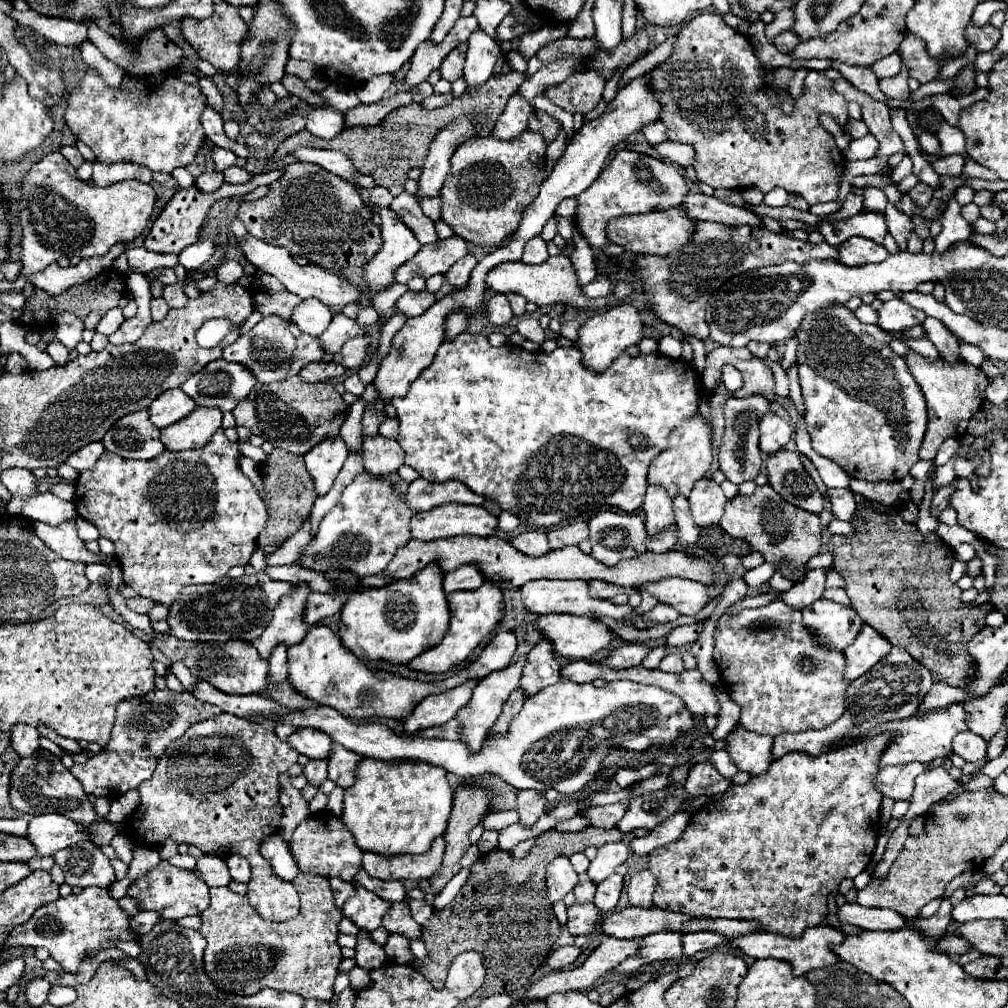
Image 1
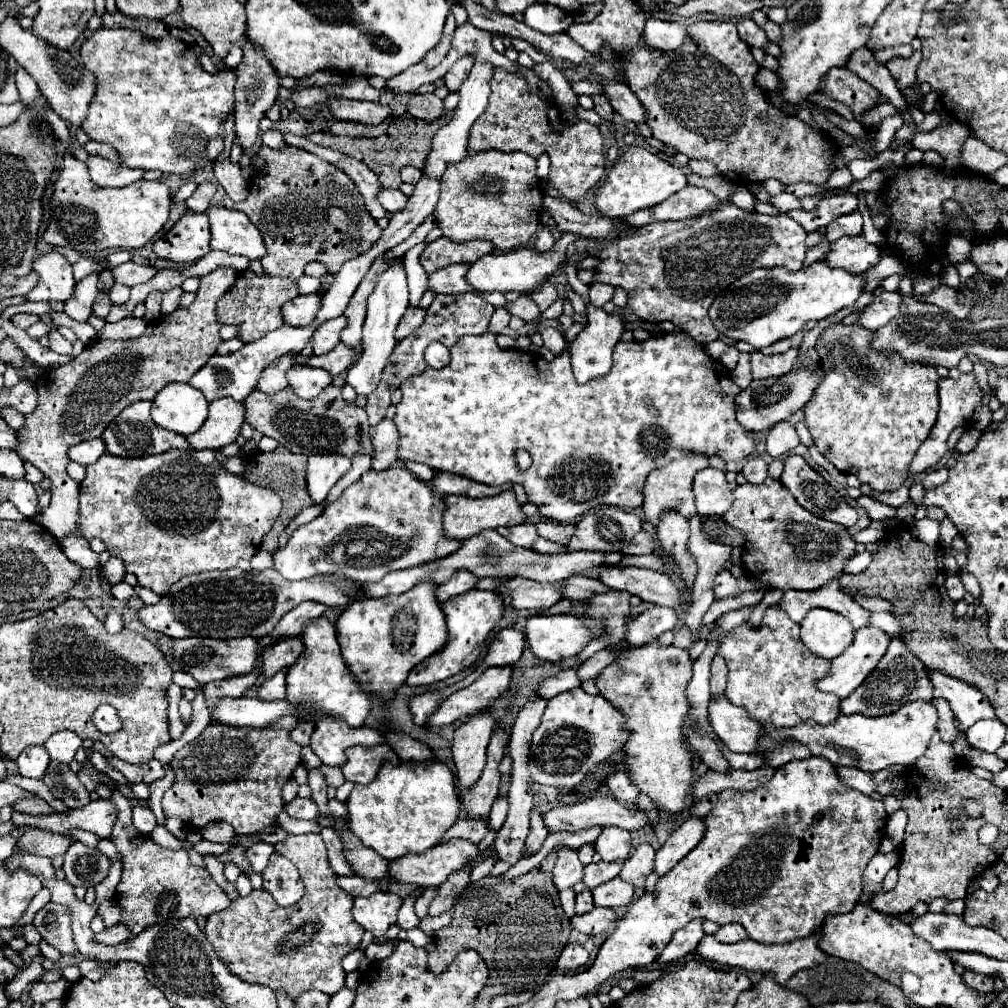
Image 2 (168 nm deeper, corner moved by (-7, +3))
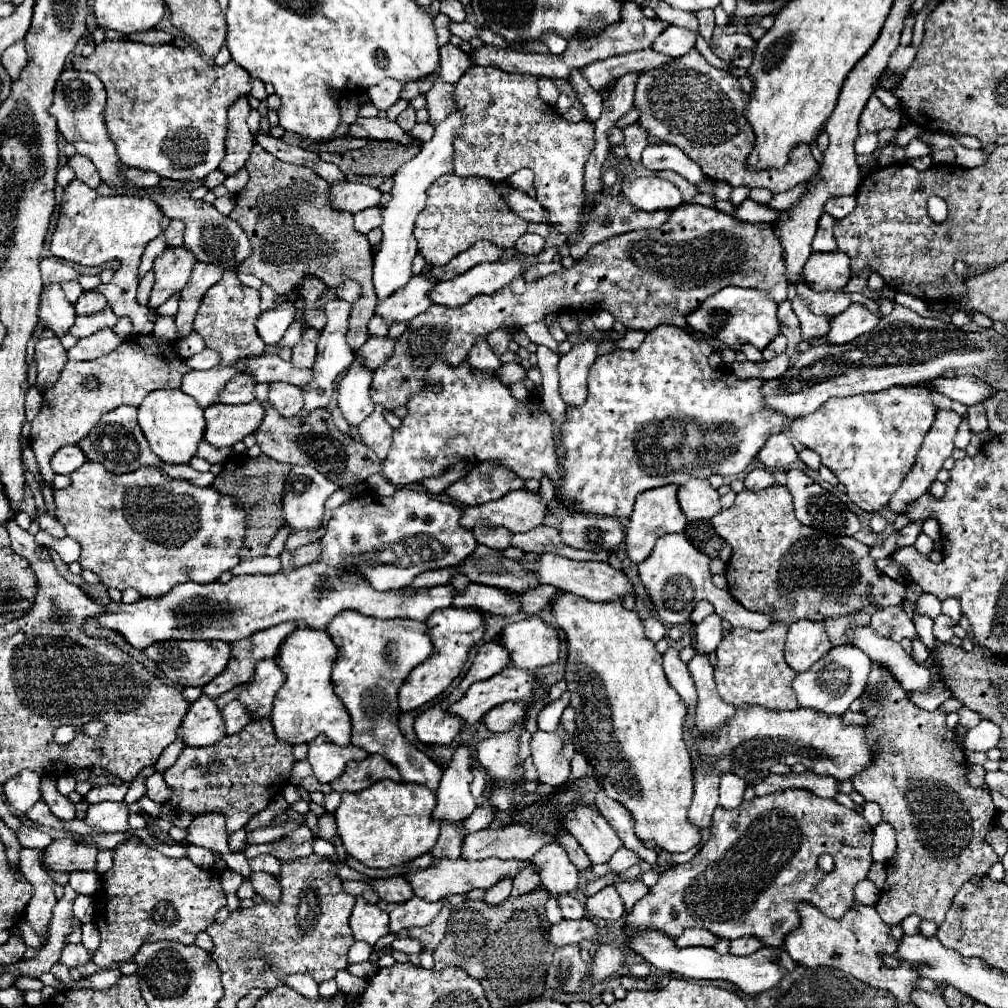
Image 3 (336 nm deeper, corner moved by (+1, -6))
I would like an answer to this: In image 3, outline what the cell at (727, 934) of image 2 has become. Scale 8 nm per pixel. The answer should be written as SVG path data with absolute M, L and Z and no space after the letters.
M741 937L741 939L735 939L729 943L729 953L731 955L751 955L755 953L757 949L761 949L761 941L759 939L747 939L747 937Z

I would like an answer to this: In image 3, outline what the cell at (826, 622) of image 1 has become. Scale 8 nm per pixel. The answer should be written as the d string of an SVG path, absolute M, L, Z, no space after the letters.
M799 619L789 625L785 643L785 661L797 673L807 671L831 649L831 639L823 623L813 623L811 619Z

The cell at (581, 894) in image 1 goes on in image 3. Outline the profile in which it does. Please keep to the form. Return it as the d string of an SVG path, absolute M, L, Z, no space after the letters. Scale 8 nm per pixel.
M621 847L621 849L617 851L617 855L611 857L611 861L609 861L609 869L611 869L613 875L621 875L623 871L627 871L629 867L633 867L633 865L637 865L637 863L639 863L639 857L633 855L633 851Z

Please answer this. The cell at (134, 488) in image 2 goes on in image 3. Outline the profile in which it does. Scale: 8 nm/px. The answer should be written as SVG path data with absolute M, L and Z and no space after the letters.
M87 461L83 467L79 467L77 471L71 473L71 485L67 489L55 491L53 497L55 497L55 505L57 505L55 515L57 515L59 523L65 527L67 535L73 537L81 545L81 559L79 559L81 567L91 569L93 573L97 573L105 587L113 587L113 589L119 589L119 591L135 589L135 591L141 593L141 597L155 599L155 597L165 595L167 591L171 591L173 585L183 583L183 581L213 583L213 581L217 581L221 577L221 573L231 571L241 561L239 553L245 547L245 531L247 531L247 525L249 525L249 511L241 509L231 495L221 495L215 487L199 487L199 485L193 485L193 483L189 483L185 479L173 479L167 473L163 473L161 469L157 469L157 467L141 467L141 469L133 471L133 473L111 473L105 467L101 467L101 463Z

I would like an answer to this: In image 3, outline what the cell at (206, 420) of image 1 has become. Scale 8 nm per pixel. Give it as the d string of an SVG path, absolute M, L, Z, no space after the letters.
M253 400L247 405L223 405L223 403L217 403L217 405L211 405L207 411L205 411L205 421L207 421L207 429L205 429L205 441L217 449L223 449L223 447L233 447L237 441L243 441L245 435L253 433L261 423L263 419L263 403Z

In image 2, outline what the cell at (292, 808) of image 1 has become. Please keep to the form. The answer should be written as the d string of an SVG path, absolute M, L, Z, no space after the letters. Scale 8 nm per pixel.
M299 834L299 836L289 836L285 842L275 844L275 852L289 858L299 874L301 880L305 882L305 894L295 906L279 906L271 894L265 894L263 890L253 890L247 898L237 898L231 902L229 908L223 912L215 912L207 918L205 926L205 936L217 950L217 956L221 956L233 974L237 974L241 980L249 984L263 984L269 988L285 988L289 998L297 998L297 994L307 992L307 990L321 990L329 996L339 992L345 986L345 972L341 968L343 956L351 954L353 950L359 948L361 936L365 930L353 922L353 896L345 894L337 886L337 874L329 866L327 860L327 848L325 842L319 834Z

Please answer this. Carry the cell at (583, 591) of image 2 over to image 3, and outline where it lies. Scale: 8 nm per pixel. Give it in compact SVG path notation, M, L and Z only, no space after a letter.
M539 585L535 589L525 591L523 595L519 595L521 603L523 603L523 613L527 615L537 615L539 611L543 611L547 605L553 603L553 597L561 595L561 589L549 587L549 585Z

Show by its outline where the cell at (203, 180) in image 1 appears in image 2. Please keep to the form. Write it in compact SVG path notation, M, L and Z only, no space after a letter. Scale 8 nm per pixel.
M203 182L197 186L195 194L185 202L185 208L191 210L191 212L205 212L209 206L211 206L211 196L215 194L215 186L211 182Z

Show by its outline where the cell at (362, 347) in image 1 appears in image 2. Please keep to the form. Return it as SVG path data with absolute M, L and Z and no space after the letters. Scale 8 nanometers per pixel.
M335 346L331 352L323 354L323 356L309 356L307 360L307 366L315 366L315 368L323 368L327 370L331 376L337 376L341 372L345 372L351 362L353 362L353 348L347 348L347 346Z

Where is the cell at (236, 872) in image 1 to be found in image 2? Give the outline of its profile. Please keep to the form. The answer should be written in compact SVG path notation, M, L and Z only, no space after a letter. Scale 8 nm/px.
M257 842L257 844L251 844L247 848L247 858L251 862L251 866L257 870L257 872L263 872L267 862L269 862L269 856L275 852L275 848L271 844L265 844L265 842Z

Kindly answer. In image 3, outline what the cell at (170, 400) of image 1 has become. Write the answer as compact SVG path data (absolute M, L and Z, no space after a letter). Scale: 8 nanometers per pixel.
M159 389L153 391L141 405L139 405L139 425L157 457L165 463L189 463L195 455L199 441L205 433L205 419L203 409L197 401L185 395L181 389Z

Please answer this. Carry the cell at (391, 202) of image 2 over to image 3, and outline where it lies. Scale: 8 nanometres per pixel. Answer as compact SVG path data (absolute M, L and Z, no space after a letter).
M341 183L331 185L331 203L339 211L357 213L367 207L379 207L381 191L361 183Z

